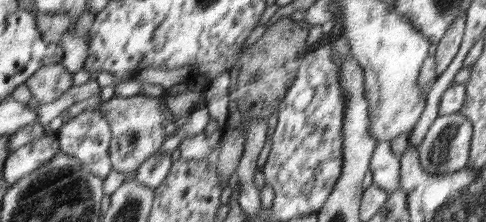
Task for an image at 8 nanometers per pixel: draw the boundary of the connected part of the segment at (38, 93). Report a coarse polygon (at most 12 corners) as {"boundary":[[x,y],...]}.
{"boundary":[[62,64],[39,68],[25,84],[48,104],[73,88]]}

